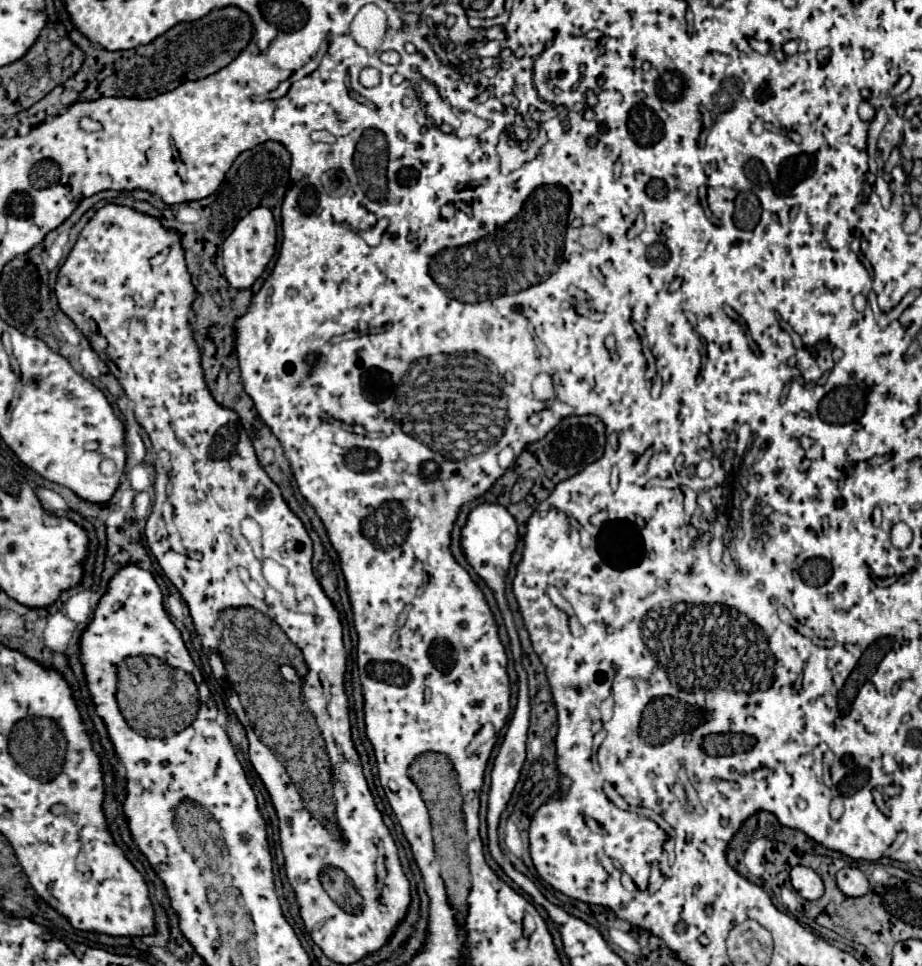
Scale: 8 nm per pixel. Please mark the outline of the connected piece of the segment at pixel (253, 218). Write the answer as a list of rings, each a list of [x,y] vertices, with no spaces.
[[[268,207],[252,209],[244,219],[240,219],[223,243],[222,260],[224,275],[234,289],[250,289],[254,281],[264,273],[268,261],[276,253],[276,221]]]

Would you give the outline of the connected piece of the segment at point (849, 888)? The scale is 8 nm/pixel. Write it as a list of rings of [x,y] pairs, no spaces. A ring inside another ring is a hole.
[[[844,867],[844,869],[840,869],[838,875],[836,875],[836,881],[838,881],[840,891],[844,895],[848,895],[848,897],[862,897],[862,895],[868,893],[868,879],[856,867]]]

